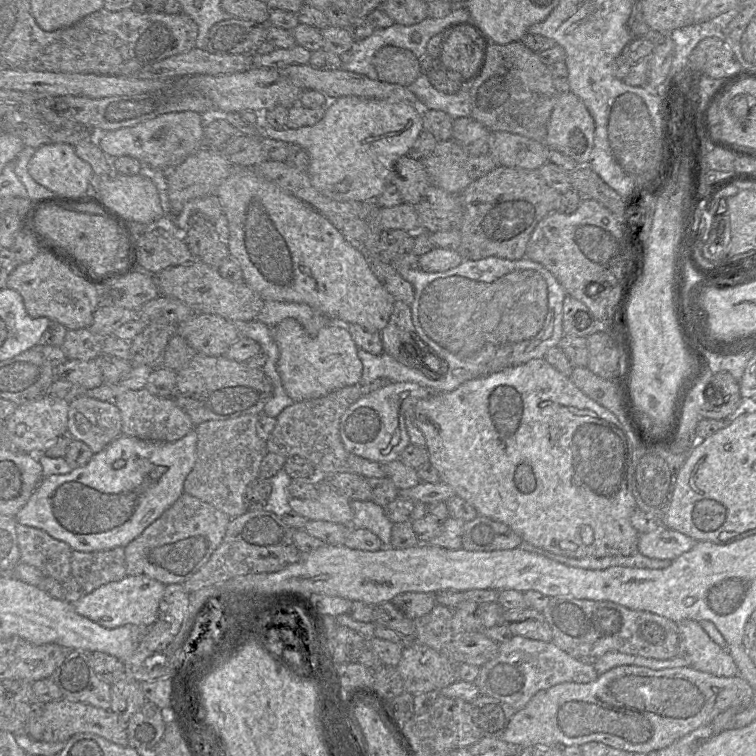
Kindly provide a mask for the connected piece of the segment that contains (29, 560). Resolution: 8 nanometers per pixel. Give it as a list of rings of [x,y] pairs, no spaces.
[[[16,523],[20,562],[40,570],[45,577],[63,583],[71,576],[72,549],[45,531]]]

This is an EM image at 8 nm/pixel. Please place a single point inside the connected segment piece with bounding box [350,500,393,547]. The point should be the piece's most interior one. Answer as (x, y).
(368, 515)

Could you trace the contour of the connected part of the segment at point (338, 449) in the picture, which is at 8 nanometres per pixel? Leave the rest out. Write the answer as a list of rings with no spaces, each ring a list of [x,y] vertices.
[[[362,384],[338,389],[326,396],[295,402],[276,417],[276,425],[266,440],[267,450],[285,458],[301,456],[313,464],[318,476],[338,473],[358,474],[366,479],[387,477],[387,464],[370,461],[347,451],[341,441],[339,425],[345,411],[362,397]]]

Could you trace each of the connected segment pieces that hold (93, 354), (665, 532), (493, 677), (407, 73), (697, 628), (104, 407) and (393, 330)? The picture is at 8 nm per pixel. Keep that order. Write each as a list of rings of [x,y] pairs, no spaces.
[[[89,328],[68,330],[60,348],[68,360],[88,361],[102,355],[104,338],[92,333]]]
[[[665,526],[639,534],[638,551],[650,558],[673,560],[695,545],[693,538]]]
[[[518,635],[499,644],[497,655],[479,668],[474,681],[479,694],[506,703],[515,711],[522,709],[540,690],[564,682],[589,683],[598,677],[593,665],[573,658],[552,641],[544,642]]]
[[[385,46],[373,57],[378,80],[408,87],[420,75],[419,59],[407,49]]]
[[[685,619],[676,622],[680,634],[680,652],[687,666],[718,677],[738,675],[738,668],[725,647],[715,643],[700,623]]]
[[[81,395],[69,403],[67,431],[98,453],[121,434],[121,415],[113,402]]]
[[[395,301],[392,314],[386,327],[380,331],[383,352],[395,358],[407,367],[418,367],[421,353],[418,356],[409,351],[404,351],[405,344],[414,346],[416,343],[425,343],[416,333],[412,321],[412,313],[409,305],[402,301]]]

